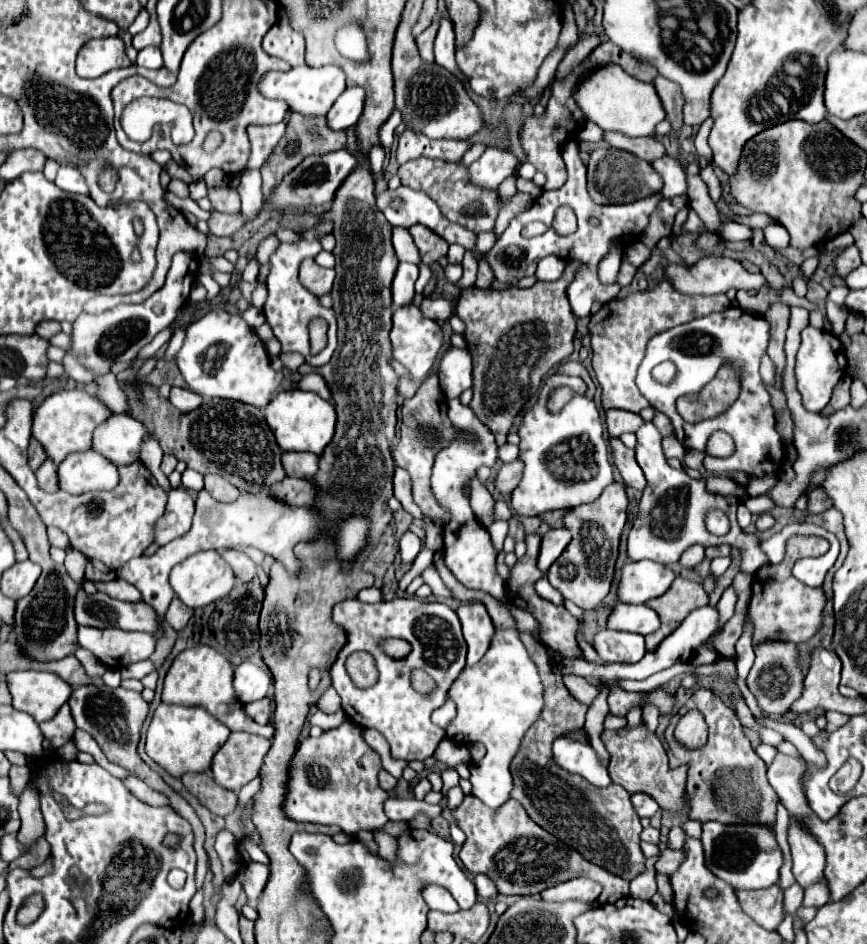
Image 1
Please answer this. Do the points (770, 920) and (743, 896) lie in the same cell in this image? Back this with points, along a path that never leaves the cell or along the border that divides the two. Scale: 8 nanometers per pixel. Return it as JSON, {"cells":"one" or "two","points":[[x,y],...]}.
{"cells":"one","points":[[756,907]]}

